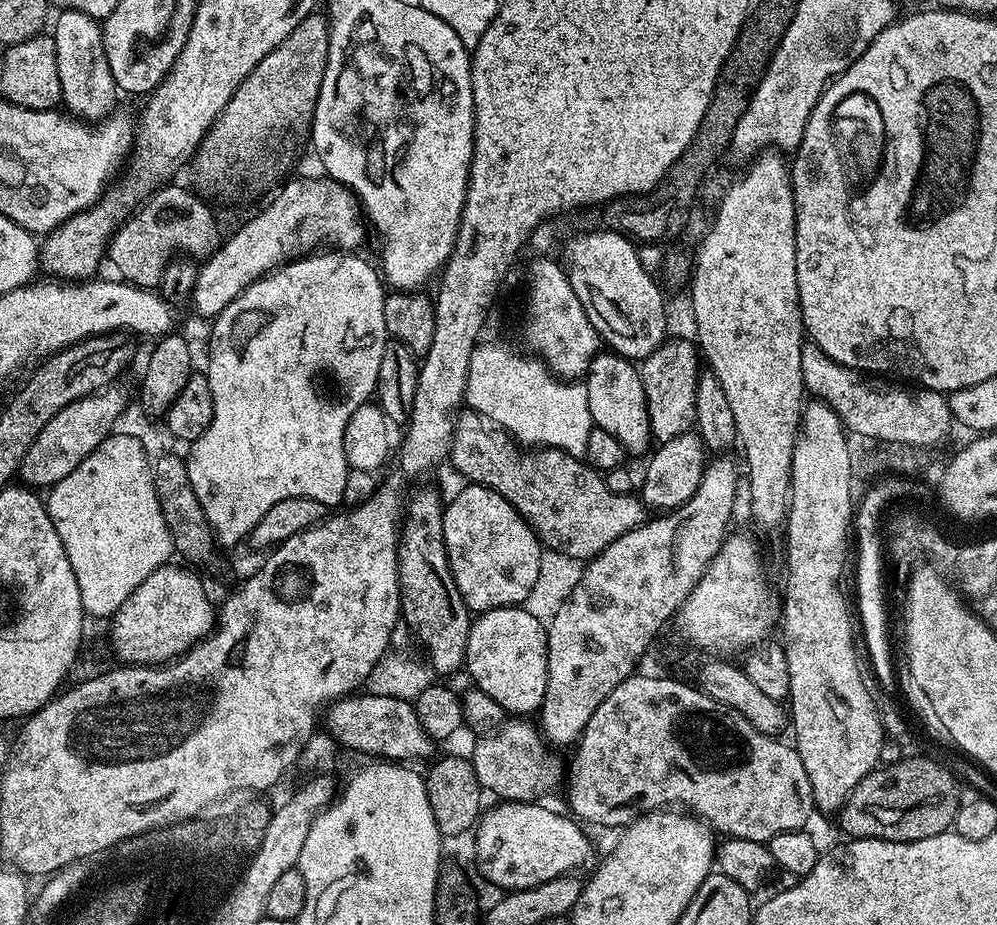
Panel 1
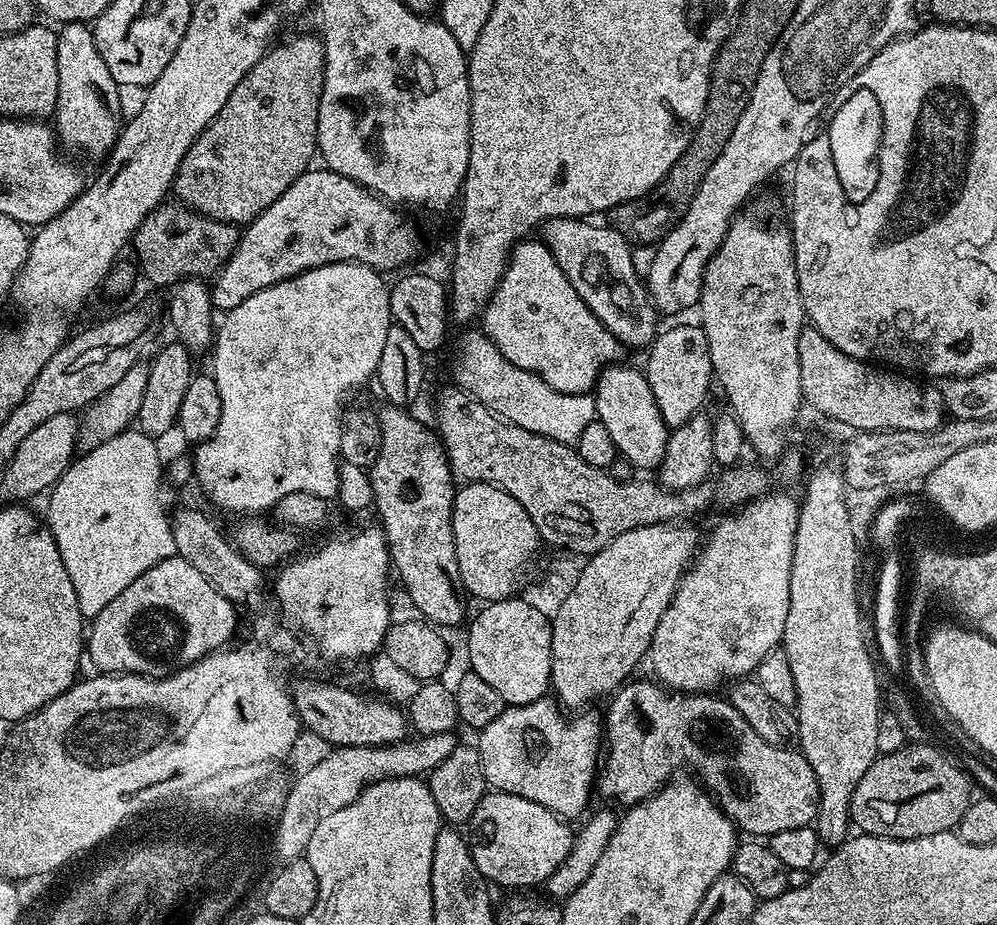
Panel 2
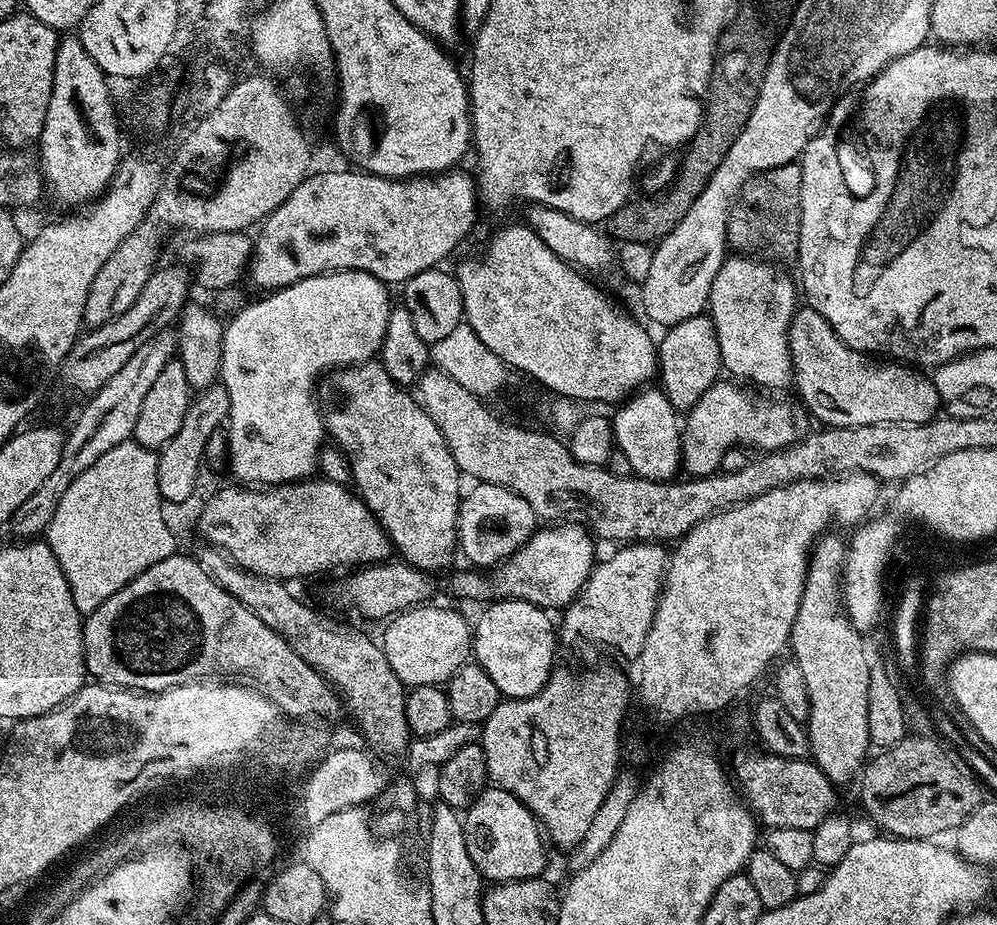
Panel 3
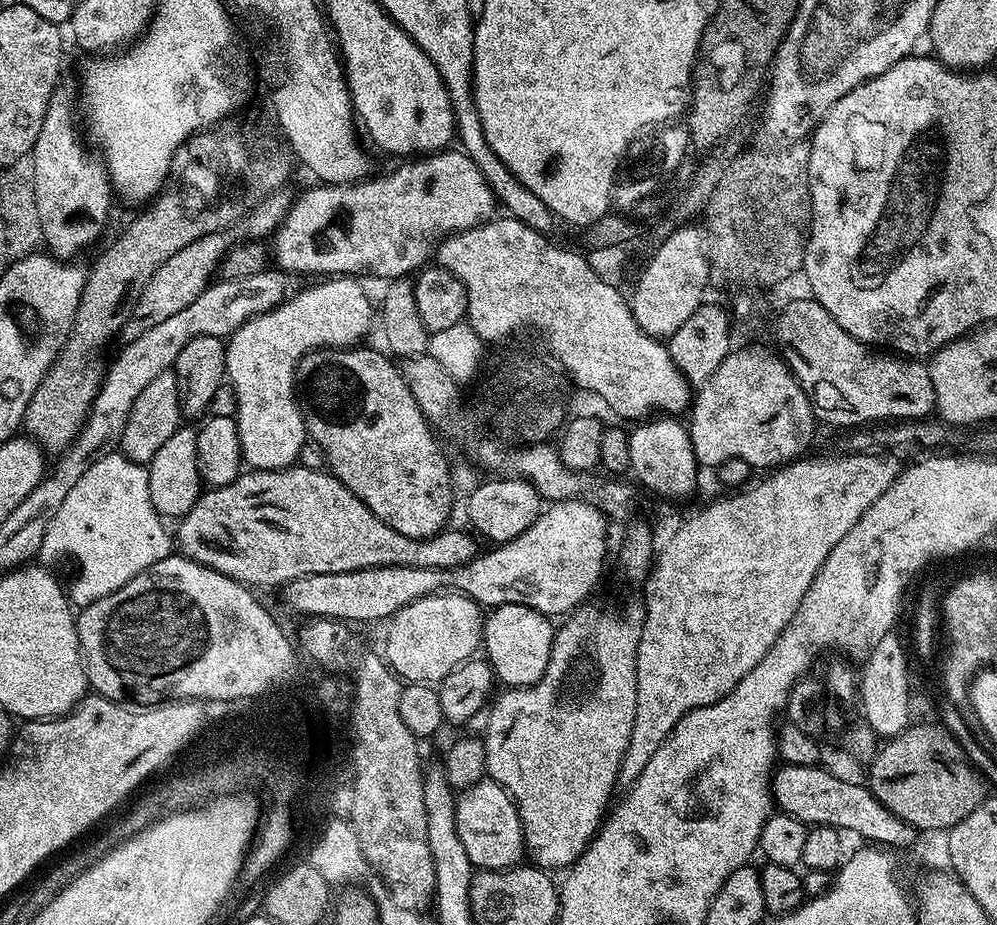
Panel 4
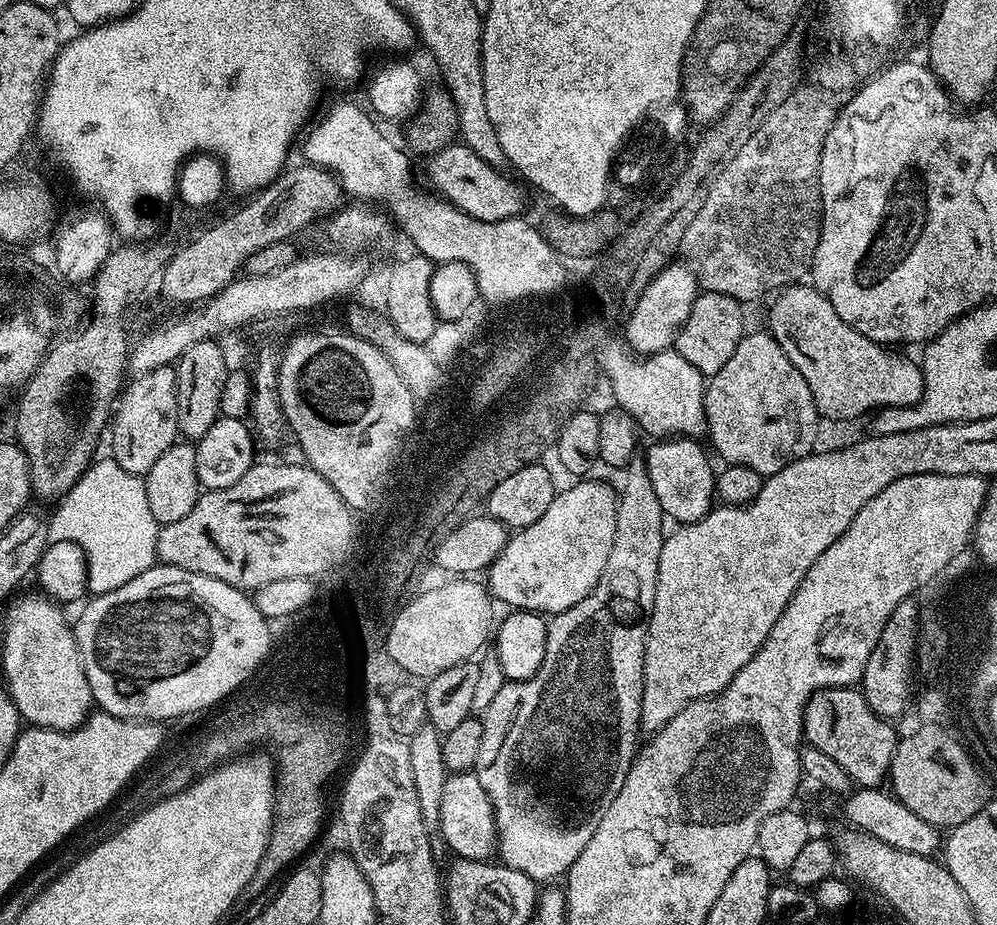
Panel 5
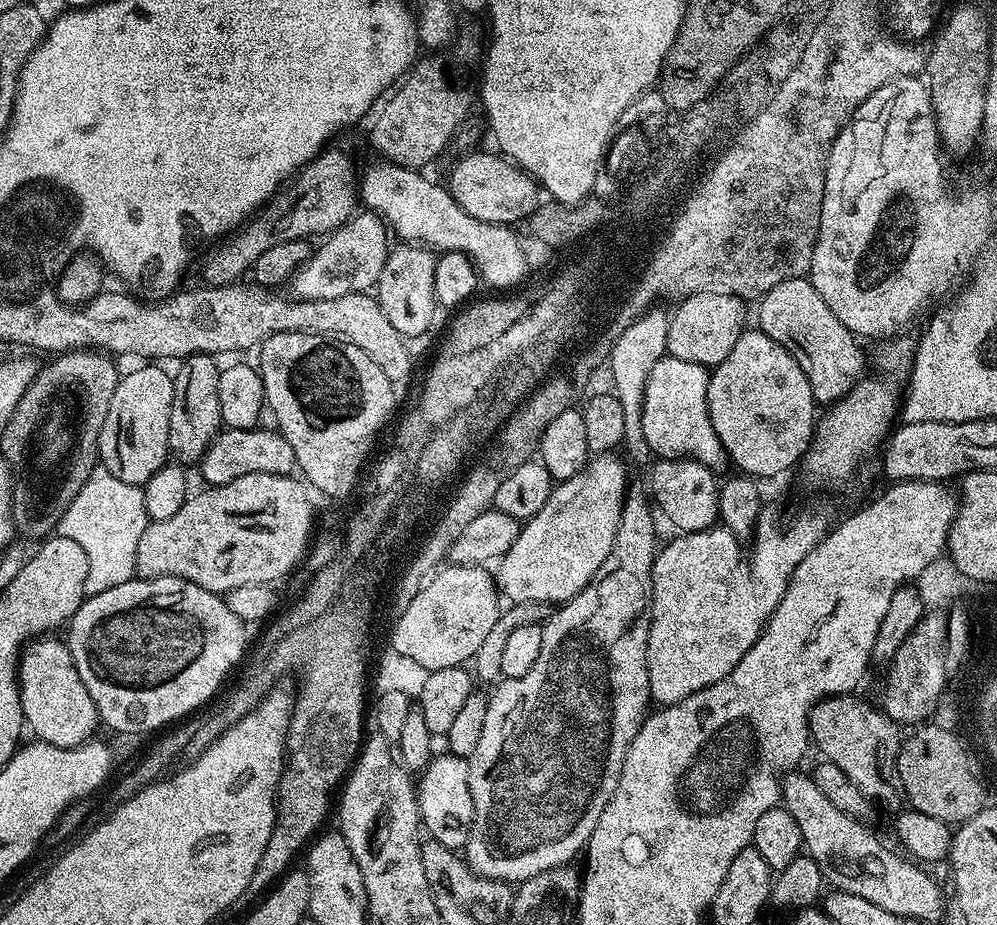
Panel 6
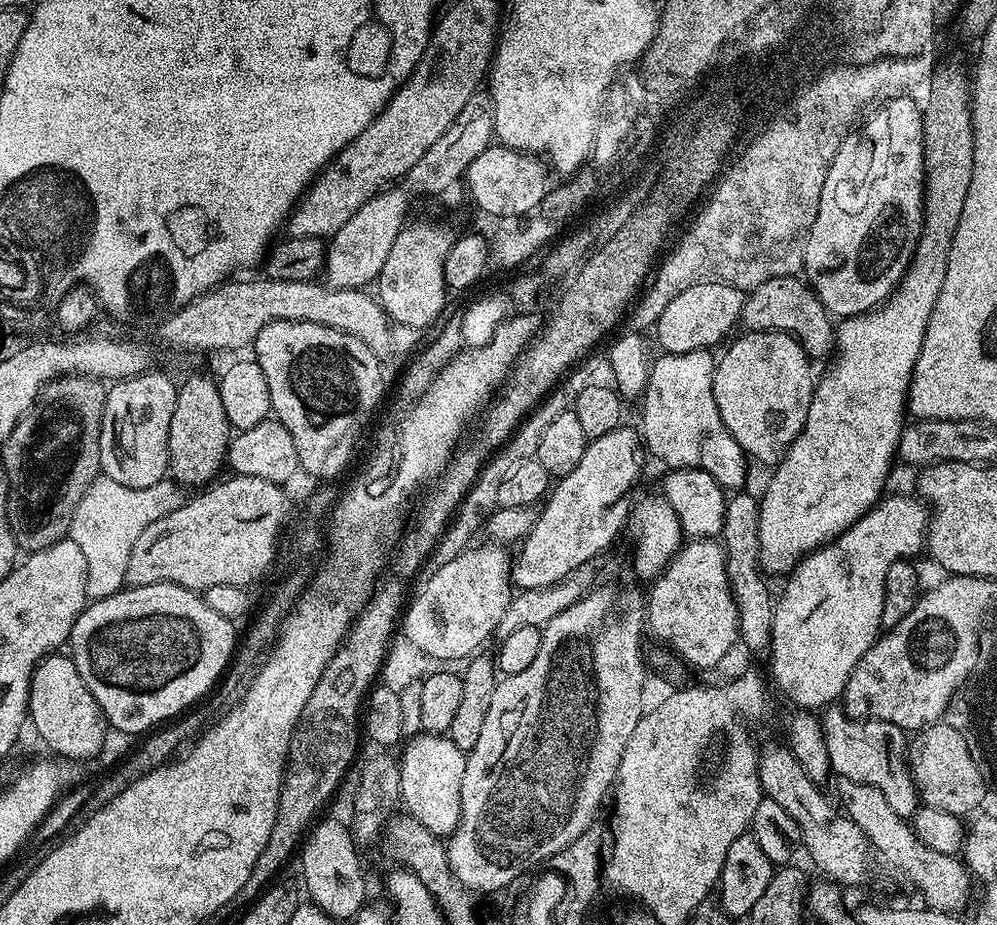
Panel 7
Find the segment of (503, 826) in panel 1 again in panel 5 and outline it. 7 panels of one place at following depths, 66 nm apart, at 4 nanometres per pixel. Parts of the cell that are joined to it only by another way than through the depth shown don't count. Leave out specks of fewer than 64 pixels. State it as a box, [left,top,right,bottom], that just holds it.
[439,771,498,860]

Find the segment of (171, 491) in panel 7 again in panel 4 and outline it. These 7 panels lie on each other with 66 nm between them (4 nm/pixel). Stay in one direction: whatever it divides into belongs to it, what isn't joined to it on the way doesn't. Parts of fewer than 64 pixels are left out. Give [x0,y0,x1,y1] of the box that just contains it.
[40,450,170,609]

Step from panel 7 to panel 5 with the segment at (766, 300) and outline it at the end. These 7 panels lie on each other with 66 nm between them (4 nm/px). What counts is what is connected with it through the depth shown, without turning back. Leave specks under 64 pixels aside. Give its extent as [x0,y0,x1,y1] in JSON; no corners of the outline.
[767,282,924,420]

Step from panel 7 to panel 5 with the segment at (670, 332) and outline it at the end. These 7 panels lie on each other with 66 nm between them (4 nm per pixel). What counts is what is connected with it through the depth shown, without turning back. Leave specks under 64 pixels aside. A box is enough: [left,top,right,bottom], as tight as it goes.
[674,291,746,378]

